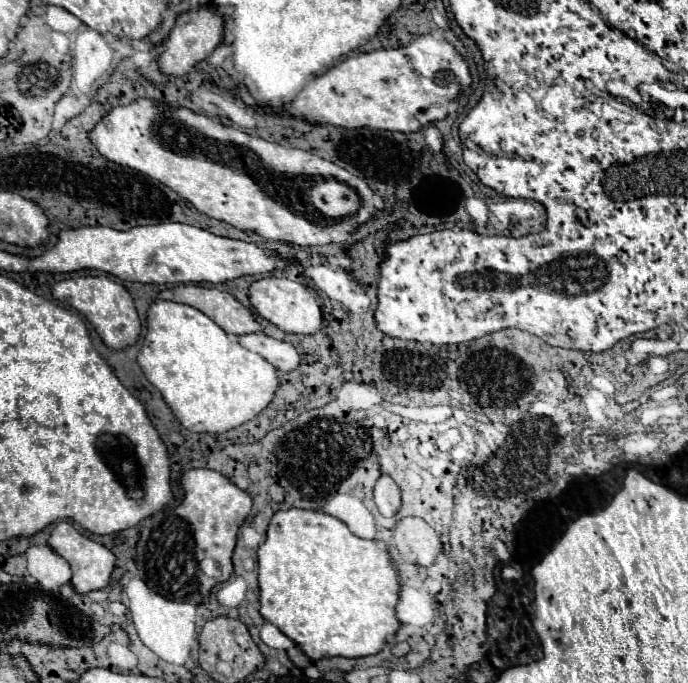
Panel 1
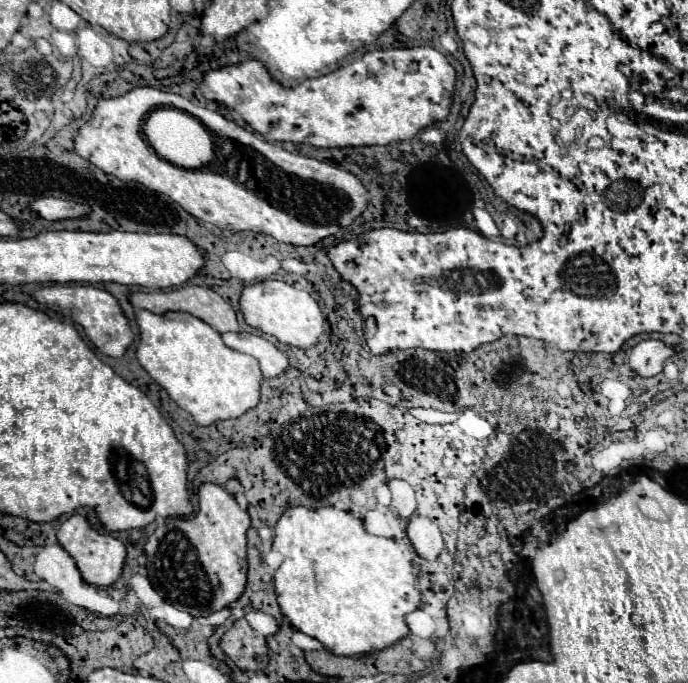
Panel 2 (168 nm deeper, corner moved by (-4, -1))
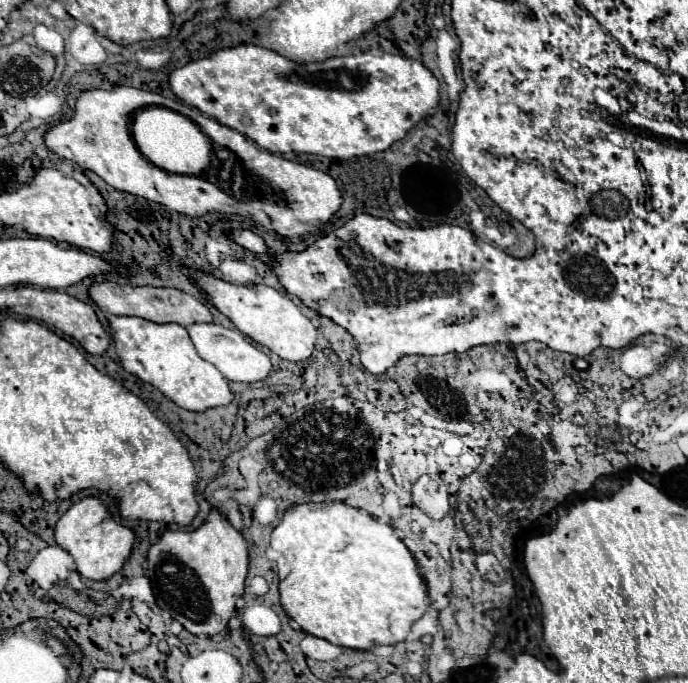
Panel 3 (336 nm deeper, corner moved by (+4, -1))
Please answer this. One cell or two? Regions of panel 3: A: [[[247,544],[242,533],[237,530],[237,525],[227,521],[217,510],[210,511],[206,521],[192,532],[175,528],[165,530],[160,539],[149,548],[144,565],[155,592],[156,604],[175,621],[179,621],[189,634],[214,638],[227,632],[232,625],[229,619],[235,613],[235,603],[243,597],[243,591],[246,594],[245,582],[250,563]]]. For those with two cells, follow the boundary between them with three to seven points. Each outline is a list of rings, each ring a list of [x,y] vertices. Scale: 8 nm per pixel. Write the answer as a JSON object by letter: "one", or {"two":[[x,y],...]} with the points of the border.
{"A":"one"}

